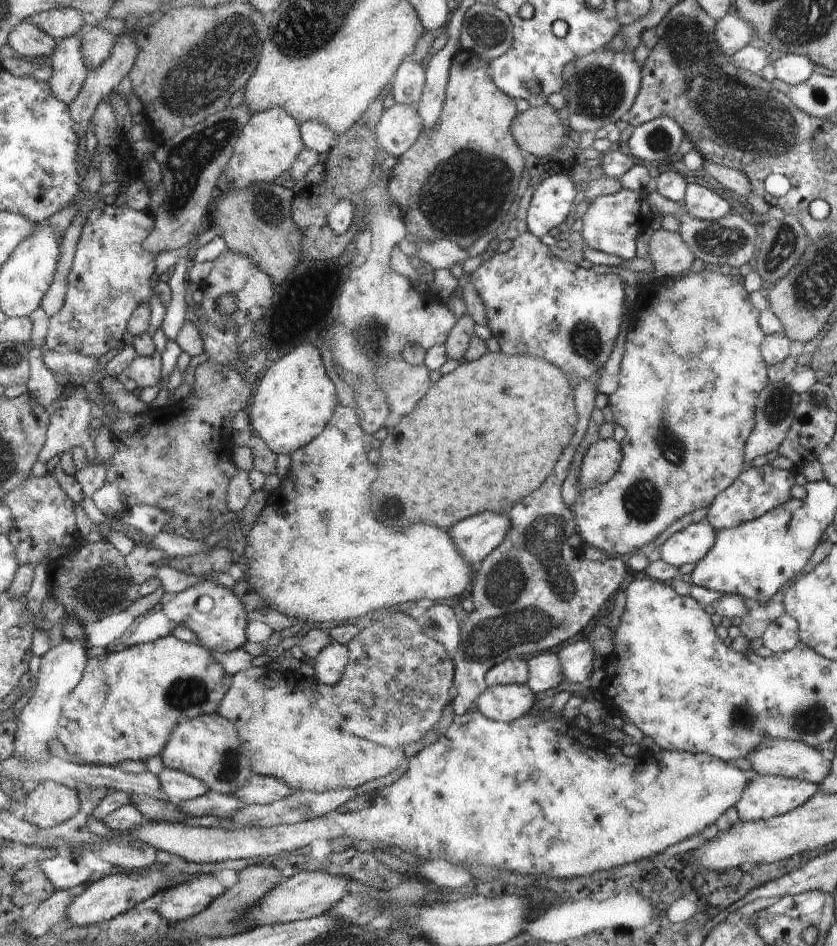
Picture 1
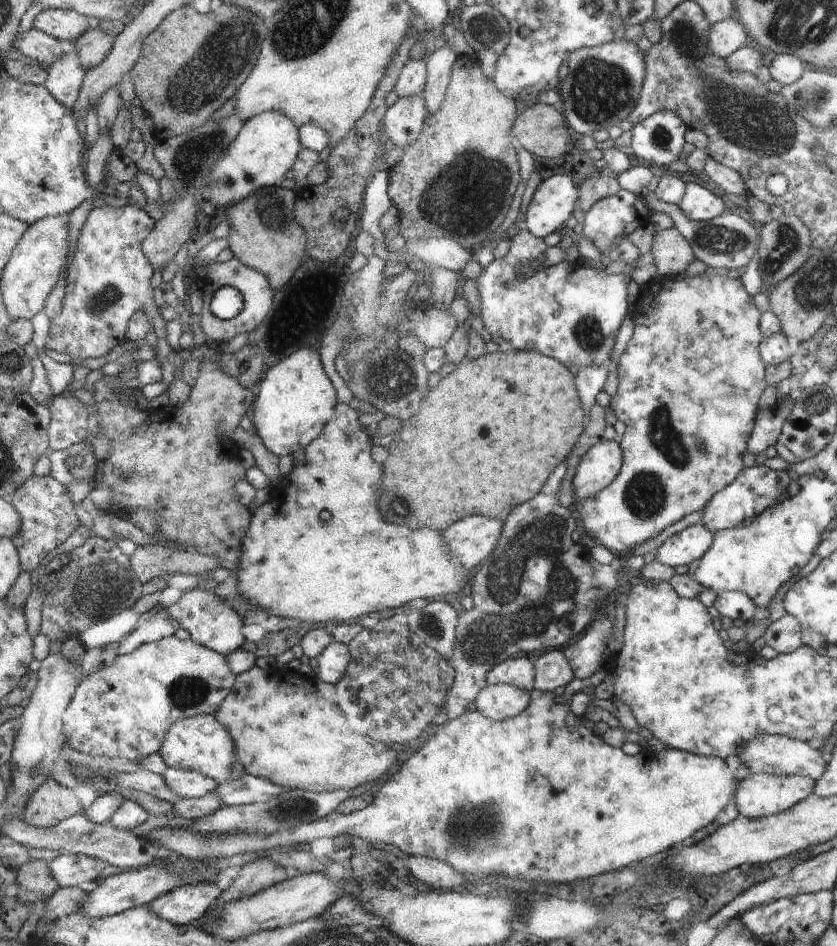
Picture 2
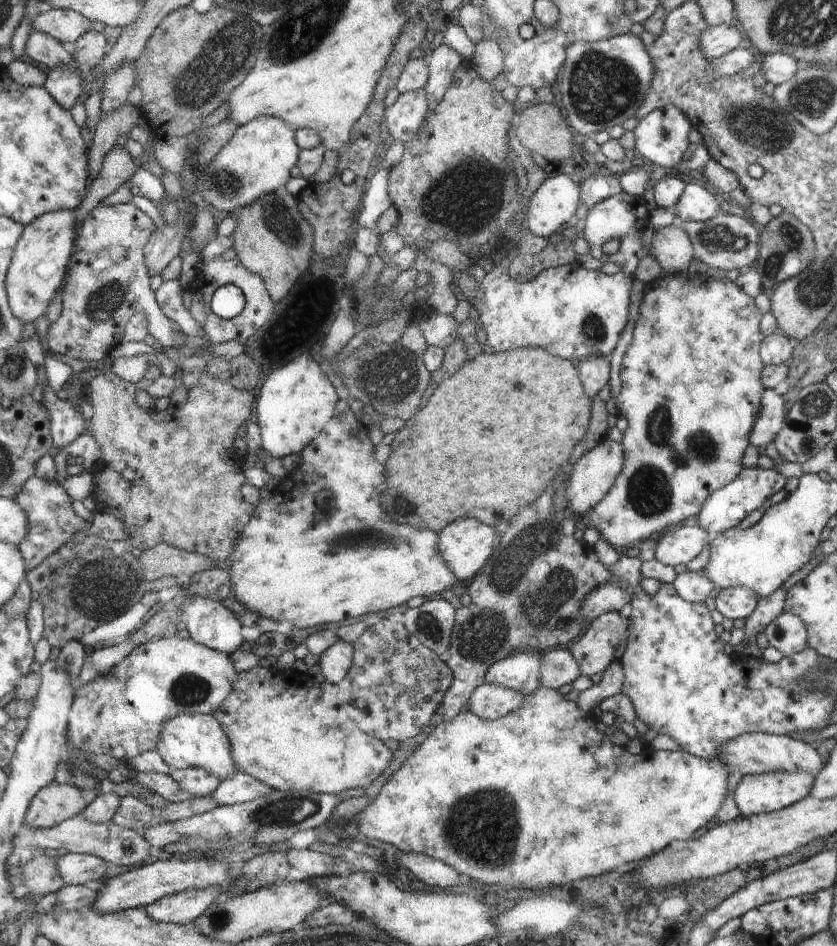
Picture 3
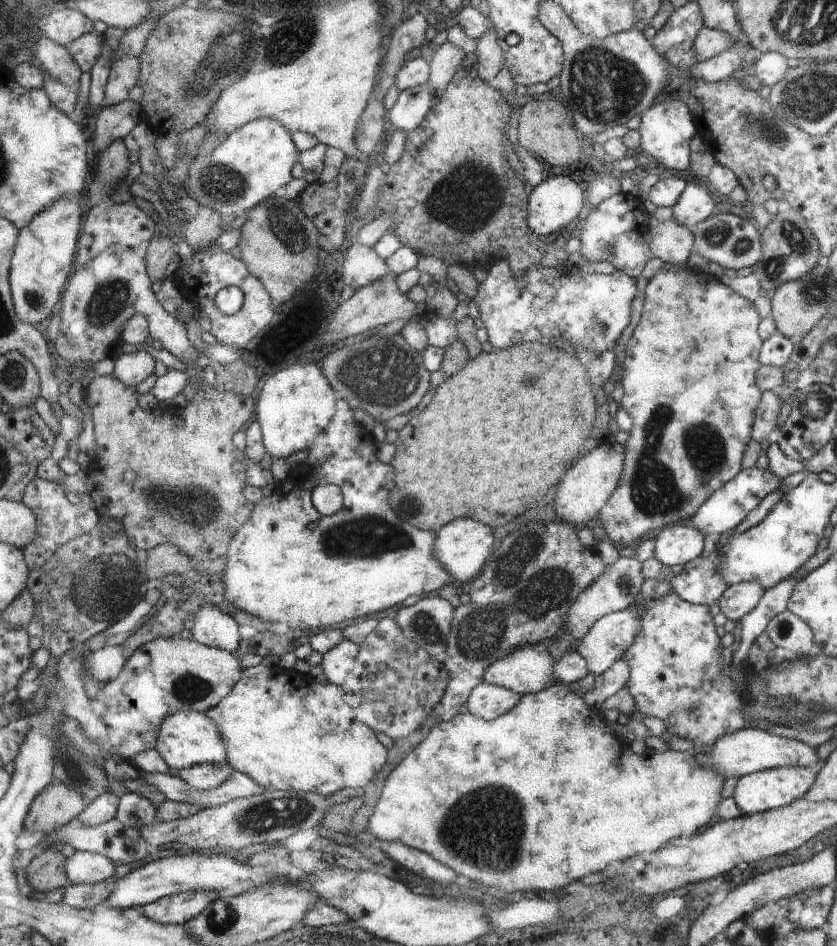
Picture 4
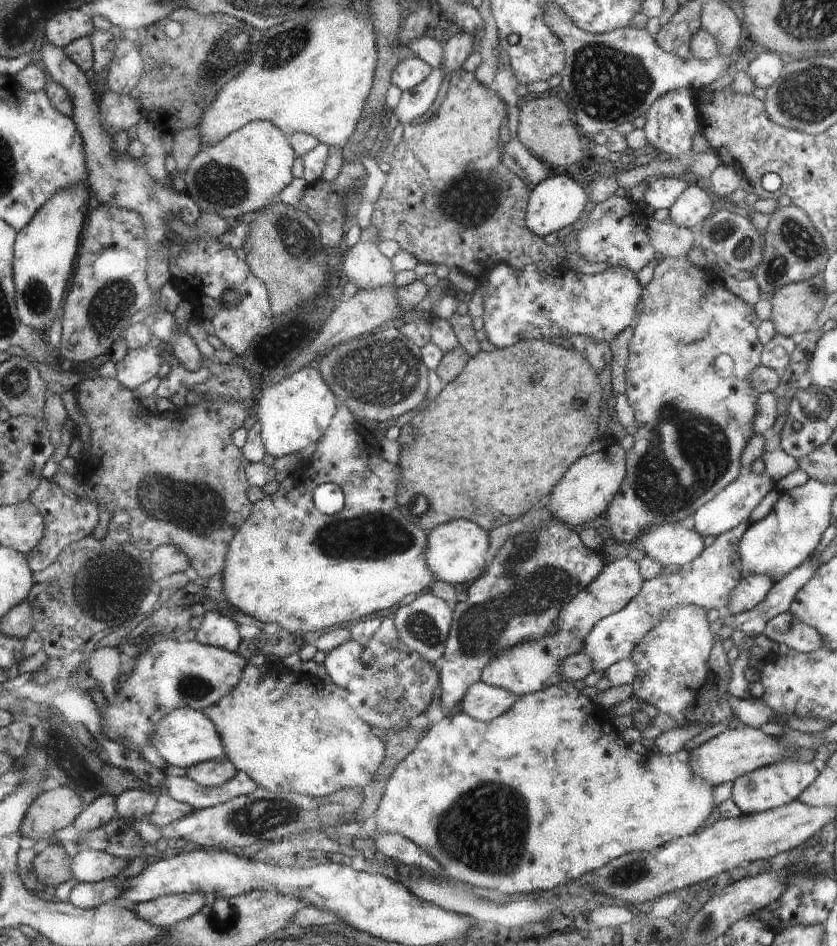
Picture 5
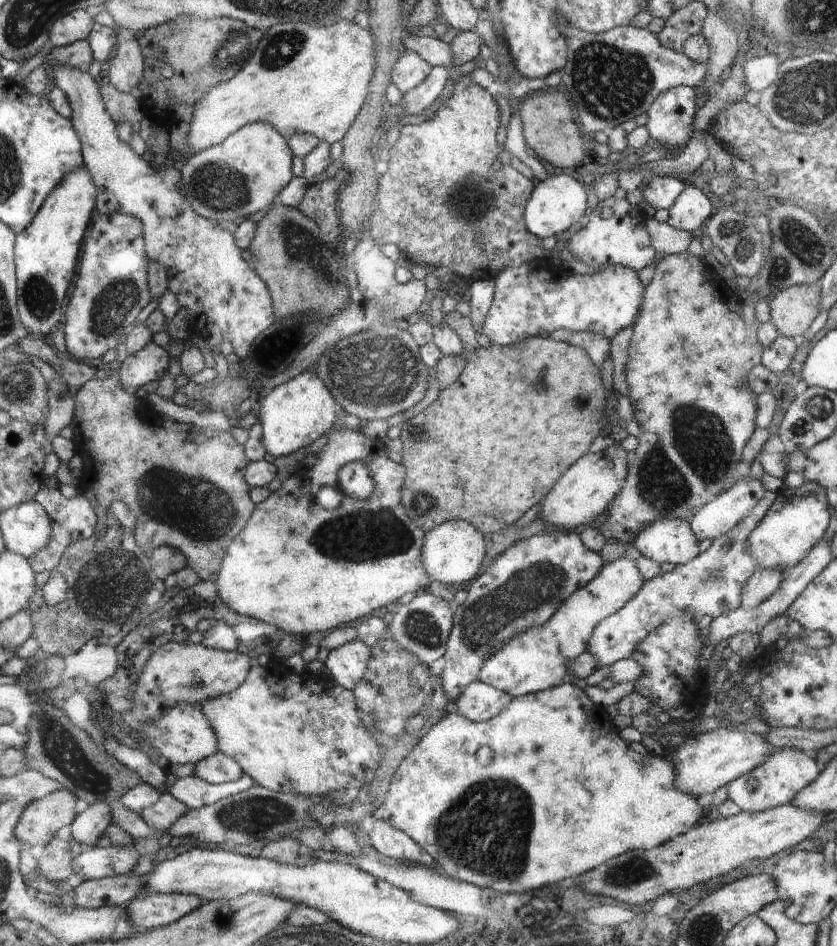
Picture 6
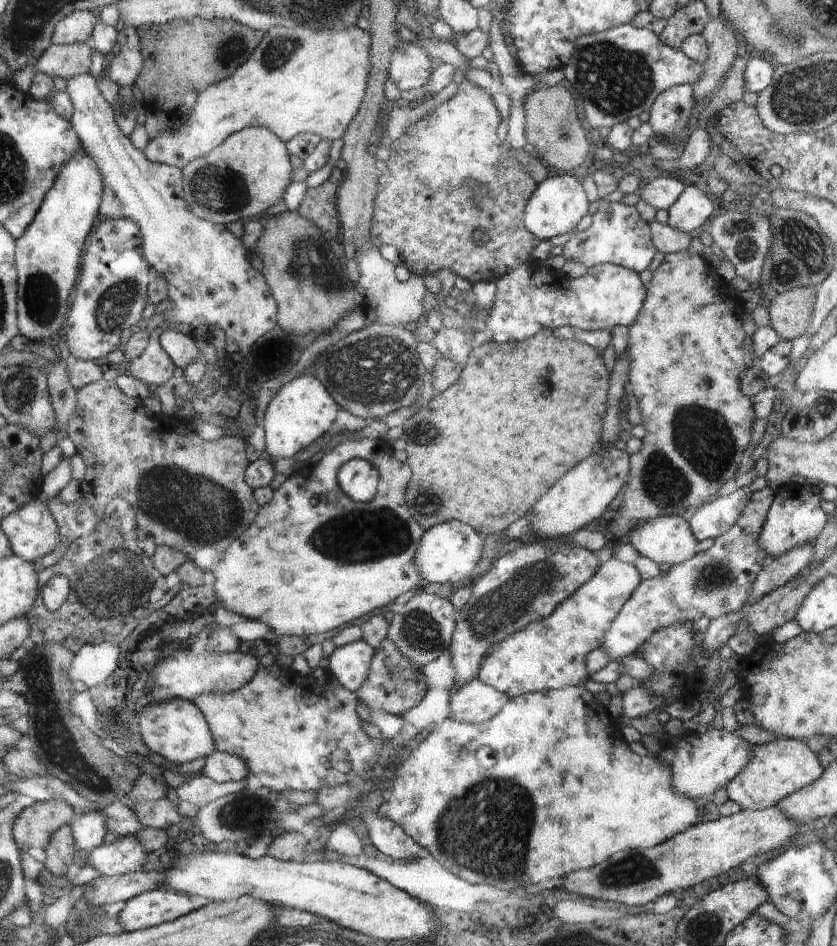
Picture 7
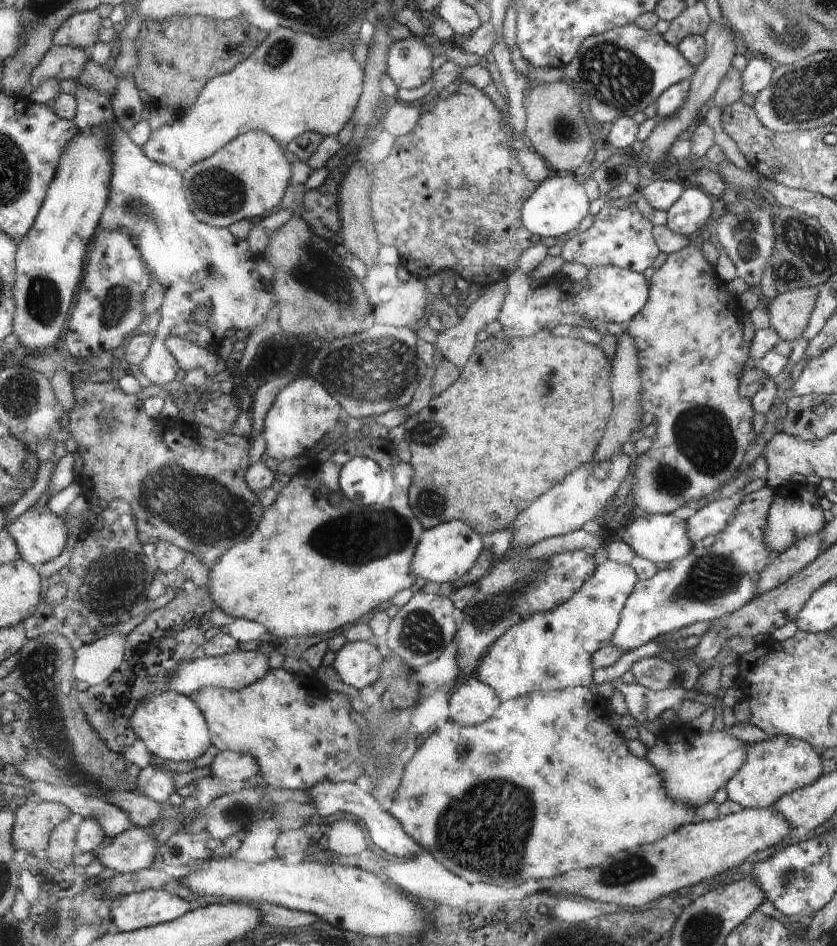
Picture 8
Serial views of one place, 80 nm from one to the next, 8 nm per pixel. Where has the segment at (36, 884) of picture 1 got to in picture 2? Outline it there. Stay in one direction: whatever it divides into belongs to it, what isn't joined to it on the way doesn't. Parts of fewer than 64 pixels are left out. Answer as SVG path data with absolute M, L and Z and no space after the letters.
M32 859L23 864L17 872L17 878L20 888L18 898L23 904L51 898L60 887L44 859Z

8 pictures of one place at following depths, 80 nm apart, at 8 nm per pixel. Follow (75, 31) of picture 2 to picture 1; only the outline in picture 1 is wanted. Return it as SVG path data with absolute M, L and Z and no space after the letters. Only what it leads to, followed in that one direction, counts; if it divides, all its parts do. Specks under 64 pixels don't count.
M60 7L36 13L30 22L51 37L66 39L82 28L82 14L72 7Z

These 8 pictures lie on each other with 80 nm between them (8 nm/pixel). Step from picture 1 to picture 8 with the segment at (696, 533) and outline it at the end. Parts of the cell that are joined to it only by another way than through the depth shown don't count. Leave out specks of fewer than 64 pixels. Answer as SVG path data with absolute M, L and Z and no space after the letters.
M654 513L639 517L634 519L632 524L612 535L628 544L636 555L651 560L654 564L660 564L660 562L670 564L690 554L693 548L687 532L687 521L681 520L671 513L667 515Z

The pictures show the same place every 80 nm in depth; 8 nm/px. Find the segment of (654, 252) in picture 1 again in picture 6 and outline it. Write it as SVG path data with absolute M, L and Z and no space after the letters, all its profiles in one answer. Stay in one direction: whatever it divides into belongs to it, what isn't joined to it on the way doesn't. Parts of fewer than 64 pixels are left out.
M654 218L648 219L647 229L655 251L665 255L686 252L693 239L691 232L678 230L667 222L661 223Z

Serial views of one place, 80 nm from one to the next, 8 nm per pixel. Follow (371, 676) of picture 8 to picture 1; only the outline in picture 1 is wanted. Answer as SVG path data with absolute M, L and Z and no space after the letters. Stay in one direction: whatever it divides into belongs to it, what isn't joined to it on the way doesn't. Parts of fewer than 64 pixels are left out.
M333 641L325 646L315 659L314 678L333 687L346 672L346 666L350 662L349 648L347 645Z

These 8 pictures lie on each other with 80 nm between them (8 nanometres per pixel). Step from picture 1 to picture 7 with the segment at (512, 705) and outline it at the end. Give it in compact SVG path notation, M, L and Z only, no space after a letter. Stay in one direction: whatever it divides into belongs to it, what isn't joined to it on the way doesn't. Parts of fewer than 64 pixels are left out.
M478 678L453 689L449 698L449 716L465 723L484 723L498 714L509 698Z

